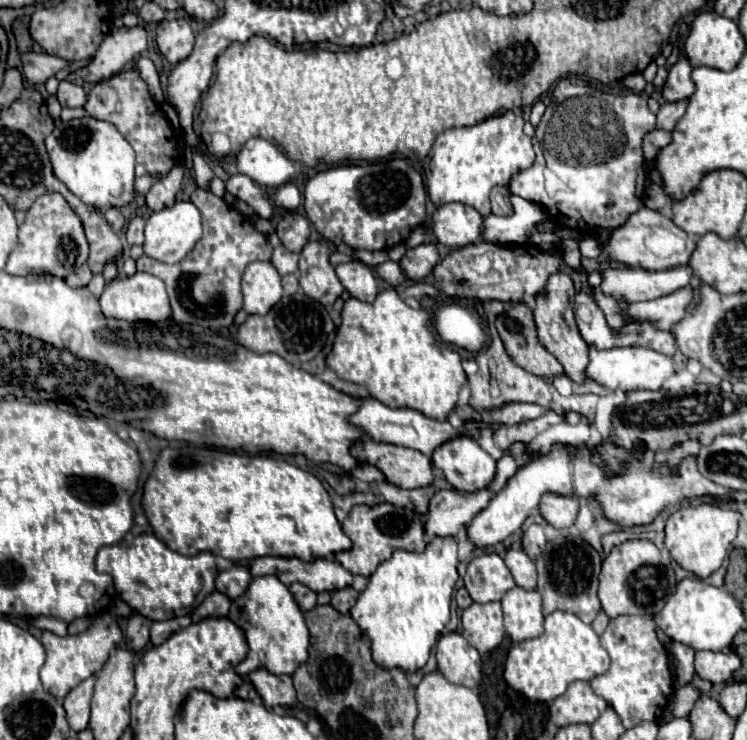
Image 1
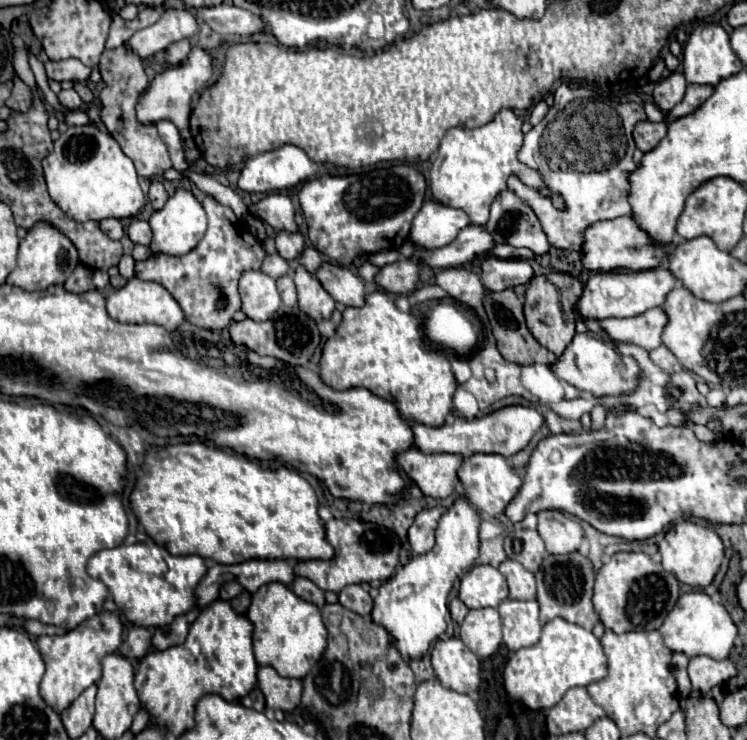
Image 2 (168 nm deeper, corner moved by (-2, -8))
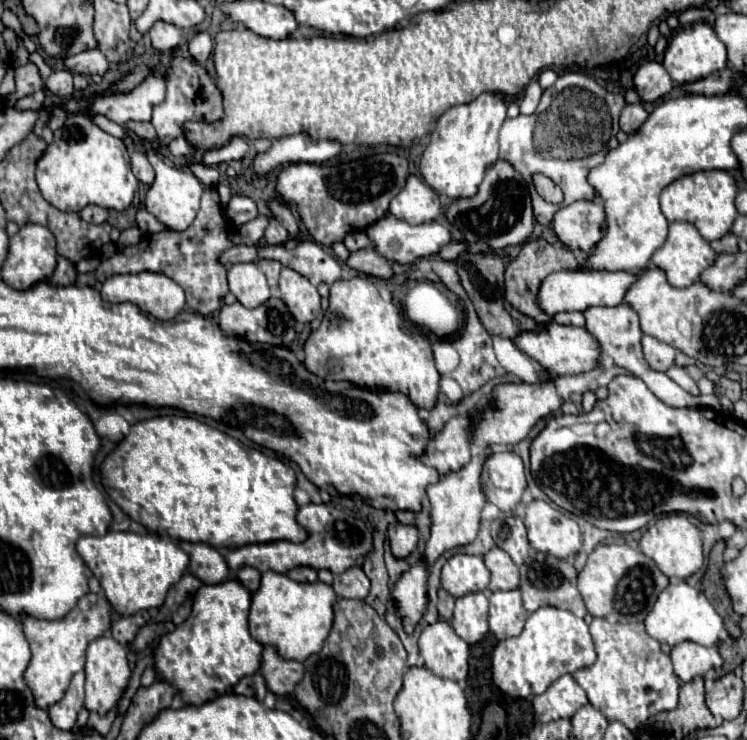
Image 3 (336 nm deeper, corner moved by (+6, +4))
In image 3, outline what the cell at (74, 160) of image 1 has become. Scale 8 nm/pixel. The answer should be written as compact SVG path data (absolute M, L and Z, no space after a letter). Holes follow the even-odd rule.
M84 112L68 116L64 126L54 132L54 142L36 164L36 182L42 196L64 212L80 212L88 204L118 212L126 210L140 184L132 174L124 142L100 130Z

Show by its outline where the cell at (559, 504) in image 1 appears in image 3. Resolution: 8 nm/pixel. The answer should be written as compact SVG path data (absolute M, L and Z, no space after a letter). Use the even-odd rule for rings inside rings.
M534 500L526 506L524 524L528 540L536 552L566 560L576 556L582 548L578 524L544 500Z

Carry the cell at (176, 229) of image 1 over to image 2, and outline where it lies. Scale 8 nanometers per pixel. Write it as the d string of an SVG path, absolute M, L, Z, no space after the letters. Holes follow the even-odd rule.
M176 190L174 196L168 198L166 206L158 212L152 214L150 218L150 228L152 228L152 244L150 250L154 254L166 254L166 256L184 256L190 250L194 250L200 240L204 238L206 232L206 212L202 208L202 204L194 198L192 192L188 190Z

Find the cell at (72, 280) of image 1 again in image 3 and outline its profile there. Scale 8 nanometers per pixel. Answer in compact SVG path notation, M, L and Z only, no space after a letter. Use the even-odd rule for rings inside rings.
M58 256L58 266L50 278L52 284L62 284L62 286L68 286L68 284L74 284L76 280L76 268L70 260L64 260L62 256Z

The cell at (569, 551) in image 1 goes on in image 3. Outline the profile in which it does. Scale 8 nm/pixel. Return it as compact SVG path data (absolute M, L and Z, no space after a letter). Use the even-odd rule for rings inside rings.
M532 550L520 568L520 592L522 592L524 608L528 612L534 612L540 606L556 606L556 608L570 610L572 614L584 618L586 606L576 588L576 576L578 576L578 572L574 570L574 566L568 560L556 560L554 556Z

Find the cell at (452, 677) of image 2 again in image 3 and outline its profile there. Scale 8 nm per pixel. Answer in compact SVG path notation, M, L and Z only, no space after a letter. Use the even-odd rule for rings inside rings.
M438 620L422 630L418 638L424 666L440 678L464 680L468 676L468 644L454 632L450 622Z

